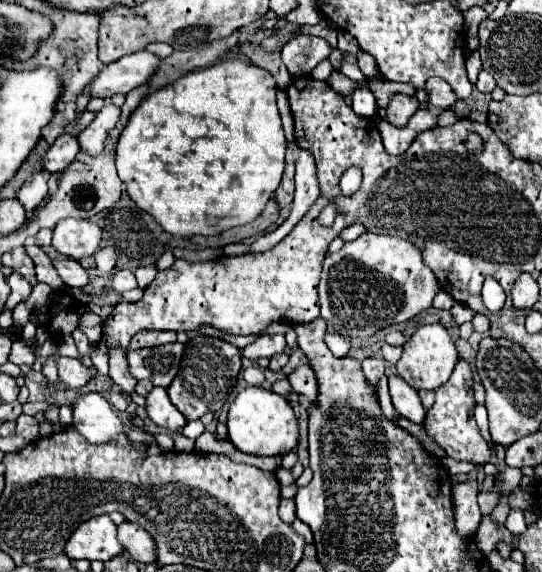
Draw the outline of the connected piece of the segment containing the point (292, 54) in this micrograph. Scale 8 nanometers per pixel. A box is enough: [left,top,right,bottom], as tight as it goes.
[282,34,330,78]

